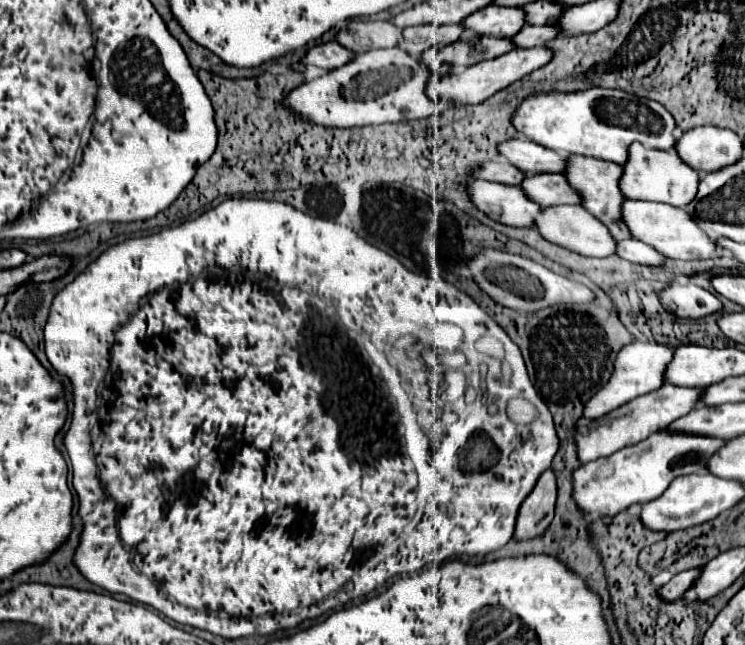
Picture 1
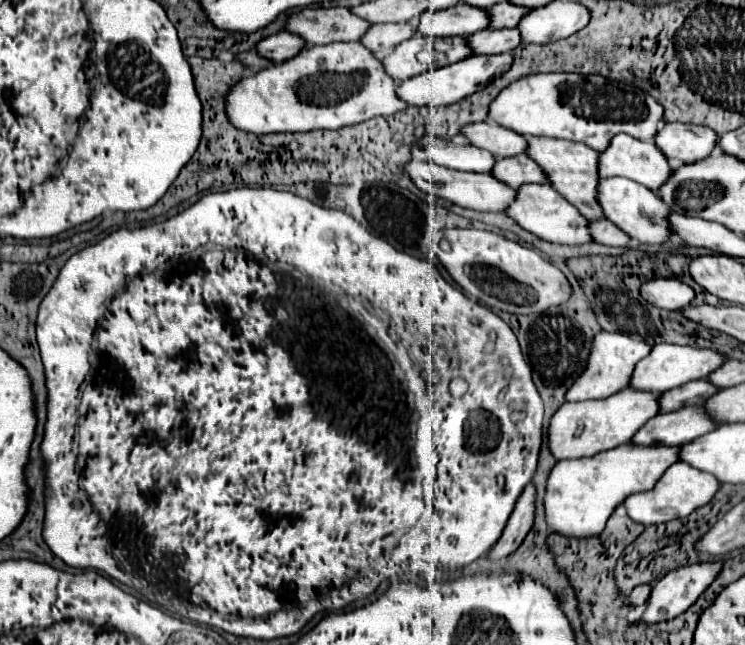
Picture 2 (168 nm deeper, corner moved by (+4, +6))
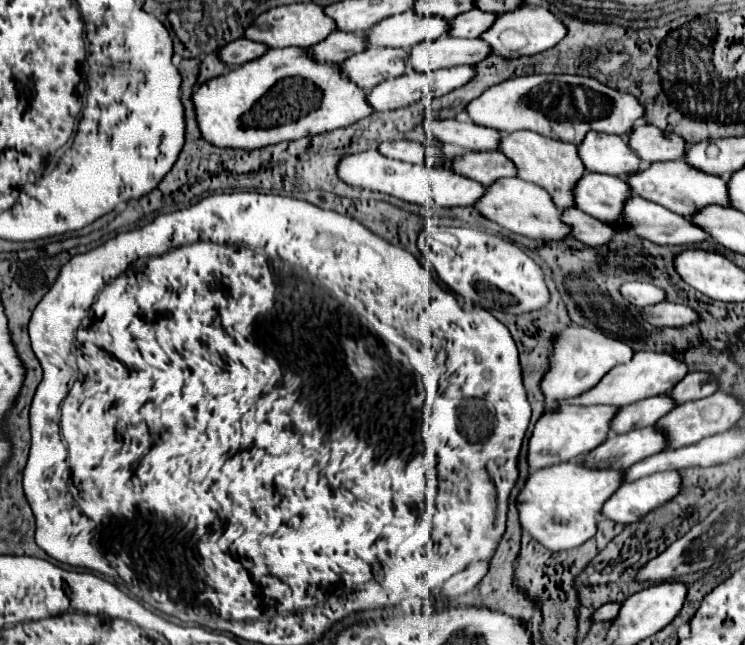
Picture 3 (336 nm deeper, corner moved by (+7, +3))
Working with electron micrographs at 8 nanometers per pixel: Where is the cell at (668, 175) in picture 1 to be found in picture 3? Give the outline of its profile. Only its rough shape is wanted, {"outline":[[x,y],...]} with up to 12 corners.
{"outline":[[588,132],[578,150],[588,172],[624,178],[638,172],[628,142]]}

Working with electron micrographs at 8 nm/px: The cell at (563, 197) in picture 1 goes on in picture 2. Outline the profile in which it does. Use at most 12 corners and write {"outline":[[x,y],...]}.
{"outline":[[523,153],[497,159],[491,175],[517,189],[549,183],[539,165]]}

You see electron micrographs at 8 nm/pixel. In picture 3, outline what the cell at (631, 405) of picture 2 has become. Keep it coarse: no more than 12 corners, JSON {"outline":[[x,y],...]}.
{"outline":[[560,404],[536,422],[530,470],[608,438],[612,406]]}

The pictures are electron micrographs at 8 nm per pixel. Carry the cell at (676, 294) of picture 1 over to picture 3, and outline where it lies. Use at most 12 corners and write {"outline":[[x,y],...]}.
{"outline":[[630,282],[622,296],[638,308],[666,300],[666,292],[654,284]]}

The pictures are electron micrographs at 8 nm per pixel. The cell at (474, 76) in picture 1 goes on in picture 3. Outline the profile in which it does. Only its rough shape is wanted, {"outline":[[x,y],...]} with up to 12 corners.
{"outline":[[476,66],[412,72],[368,92],[376,110],[398,110],[468,84]]}

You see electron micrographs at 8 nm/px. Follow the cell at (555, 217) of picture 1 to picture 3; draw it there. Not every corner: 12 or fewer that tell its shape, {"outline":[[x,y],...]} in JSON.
{"outline":[[496,180],[474,206],[534,240],[558,240],[560,210],[544,188]]}

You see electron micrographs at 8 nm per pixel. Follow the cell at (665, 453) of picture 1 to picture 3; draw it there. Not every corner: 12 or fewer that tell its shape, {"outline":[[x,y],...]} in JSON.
{"outline":[[582,458],[532,472],[522,528],[552,552],[596,534],[624,470]]}

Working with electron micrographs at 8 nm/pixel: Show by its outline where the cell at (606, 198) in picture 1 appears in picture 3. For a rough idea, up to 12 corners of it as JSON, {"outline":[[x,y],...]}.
{"outline":[[530,130],[502,136],[518,178],[574,208],[586,172],[576,144]]}

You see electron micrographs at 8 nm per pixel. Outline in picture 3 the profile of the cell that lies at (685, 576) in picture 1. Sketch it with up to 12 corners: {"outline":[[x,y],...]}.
{"outline":[[608,602],[594,612],[596,622],[618,616],[622,604]]}

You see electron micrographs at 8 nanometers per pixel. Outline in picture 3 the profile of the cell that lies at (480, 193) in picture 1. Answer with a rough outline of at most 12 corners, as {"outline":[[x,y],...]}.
{"outline":[[376,150],[346,156],[338,176],[428,208],[474,206],[484,186],[448,168]]}

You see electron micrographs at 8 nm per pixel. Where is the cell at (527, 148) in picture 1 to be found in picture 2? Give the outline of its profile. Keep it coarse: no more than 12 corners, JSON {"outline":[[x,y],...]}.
{"outline":[[489,121],[463,125],[471,145],[495,157],[525,153],[523,135]]}

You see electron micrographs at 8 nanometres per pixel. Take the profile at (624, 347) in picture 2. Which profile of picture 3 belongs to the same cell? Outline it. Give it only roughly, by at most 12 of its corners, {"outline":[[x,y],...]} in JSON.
{"outline":[[572,324],[542,380],[548,402],[582,396],[634,348]]}

